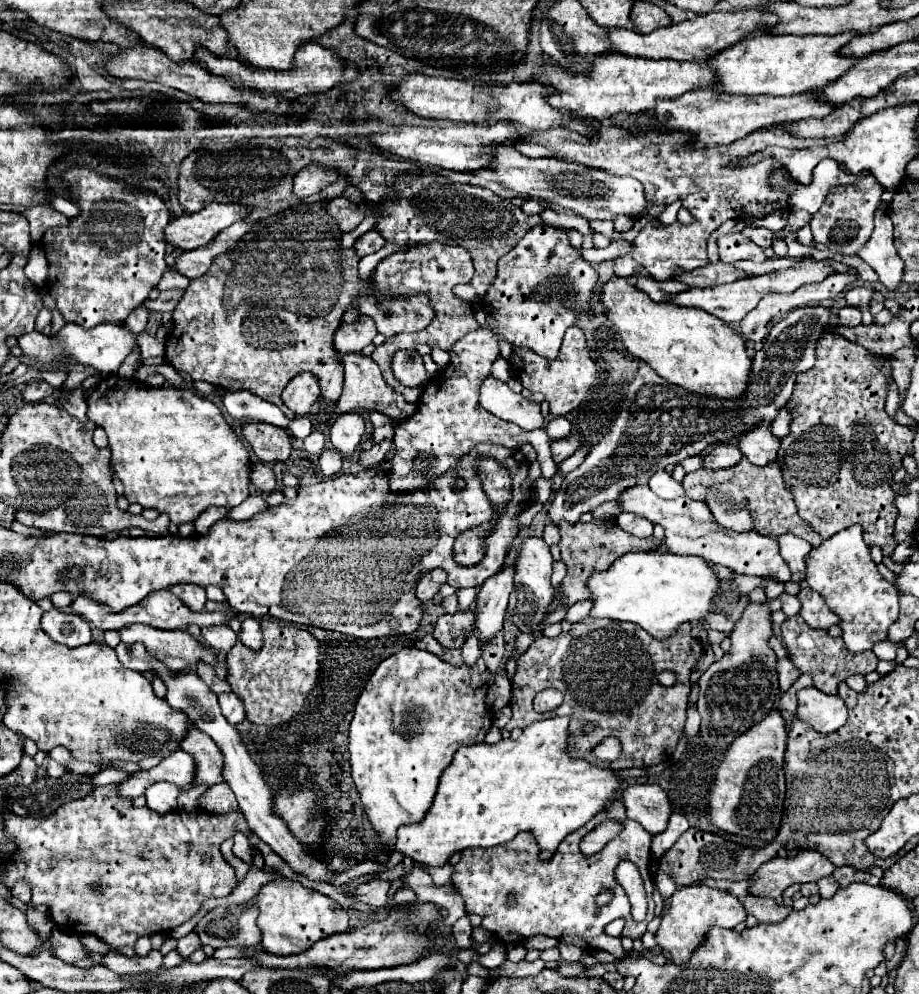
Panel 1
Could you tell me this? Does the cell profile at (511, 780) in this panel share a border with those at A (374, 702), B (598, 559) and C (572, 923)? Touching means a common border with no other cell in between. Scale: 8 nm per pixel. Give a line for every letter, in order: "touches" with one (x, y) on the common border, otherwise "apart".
A: touches (435, 792)
B: apart
C: touches (534, 839)

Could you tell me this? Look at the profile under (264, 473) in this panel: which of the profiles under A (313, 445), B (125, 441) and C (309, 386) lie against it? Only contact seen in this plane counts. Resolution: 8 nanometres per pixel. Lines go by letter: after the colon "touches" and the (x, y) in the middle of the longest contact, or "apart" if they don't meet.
A: apart
B: touches (250, 471)
C: apart

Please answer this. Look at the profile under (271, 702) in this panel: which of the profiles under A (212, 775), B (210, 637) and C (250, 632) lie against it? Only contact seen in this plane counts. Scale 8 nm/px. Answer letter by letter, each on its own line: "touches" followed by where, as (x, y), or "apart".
A: apart
B: touches (231, 646)
C: touches (262, 640)

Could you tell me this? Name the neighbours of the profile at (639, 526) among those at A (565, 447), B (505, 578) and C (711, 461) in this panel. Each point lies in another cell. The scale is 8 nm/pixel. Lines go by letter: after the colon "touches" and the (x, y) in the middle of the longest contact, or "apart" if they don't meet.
A: apart
B: apart
C: apart

